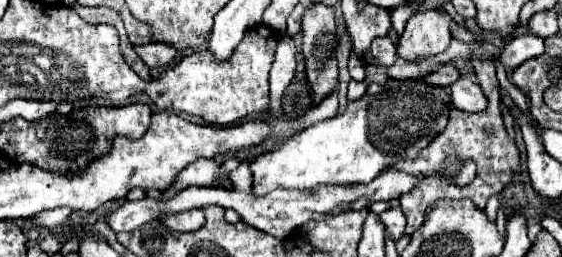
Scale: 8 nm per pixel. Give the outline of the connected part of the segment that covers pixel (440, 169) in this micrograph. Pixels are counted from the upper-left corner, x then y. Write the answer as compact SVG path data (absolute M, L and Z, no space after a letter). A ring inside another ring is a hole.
M471 59L471 63L475 67L477 83L489 101L487 109L483 113L449 113L447 129L439 133L439 137L435 137L435 141L431 141L431 145L427 145L415 161L399 161L387 168L387 170L395 169L415 177L423 177L421 185L415 185L415 189L402 194L399 198L400 206L407 217L407 227L403 235L411 235L423 223L425 209L437 199L467 197L475 203L475 207L485 209L489 197L499 195L511 183L511 177L519 167L519 151L515 147L515 141L507 135L501 109L499 109L501 99L499 99L499 81L495 77L495 65L491 59L485 59L485 61ZM459 161L473 161L477 165L475 179L465 187L457 187L451 181L451 173L459 169Z

